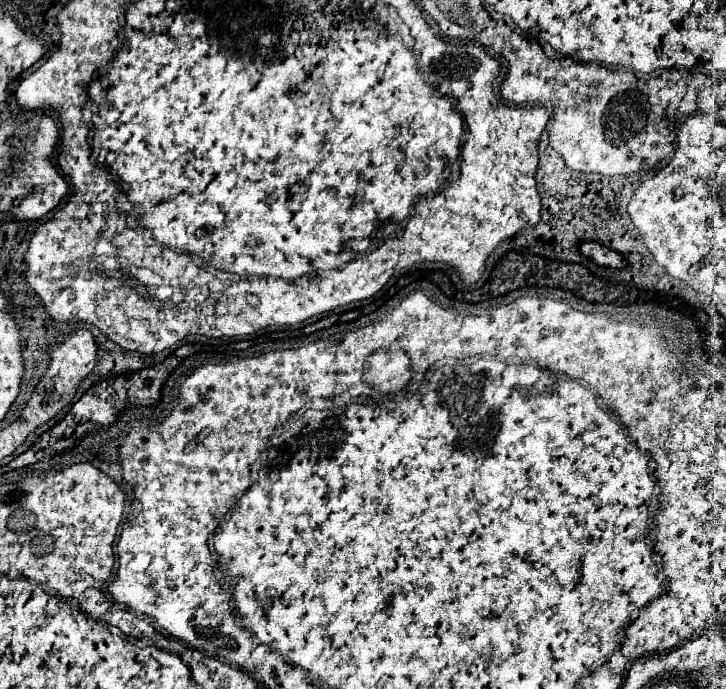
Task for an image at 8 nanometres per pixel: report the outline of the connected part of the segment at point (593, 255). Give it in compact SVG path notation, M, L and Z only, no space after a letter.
M585 240L585 242L579 244L579 250L581 250L583 256L595 260L595 264L599 264L599 266L609 266L609 268L625 266L625 260L623 260L623 256L619 252L609 250L607 246L603 246L599 242L591 242L591 240L587 242Z

